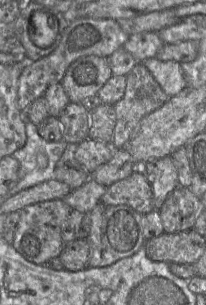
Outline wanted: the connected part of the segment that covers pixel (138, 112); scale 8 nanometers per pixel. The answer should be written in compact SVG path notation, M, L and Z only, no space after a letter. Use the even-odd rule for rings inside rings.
M137 63L126 75L123 97L113 105L116 124L110 142L112 148L123 149L139 122L163 106L169 98L143 63Z

